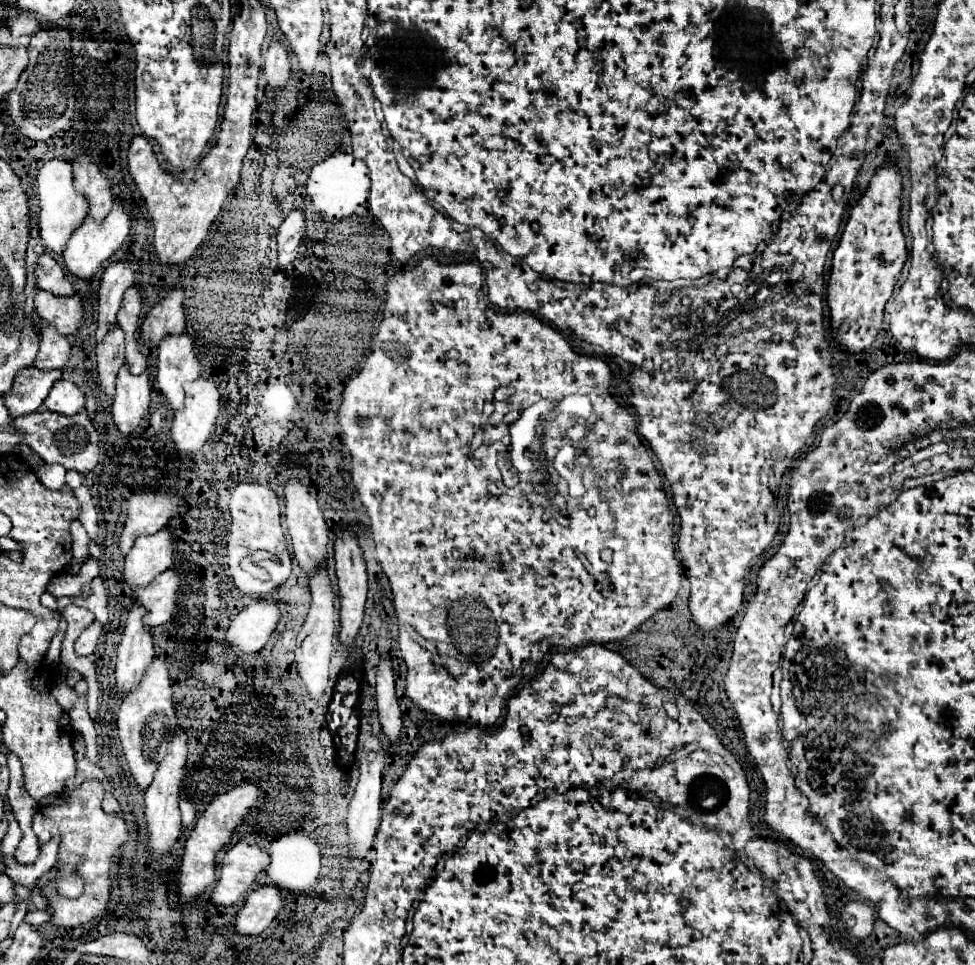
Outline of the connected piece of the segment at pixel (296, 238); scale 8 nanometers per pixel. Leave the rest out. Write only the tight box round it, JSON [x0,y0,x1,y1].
[278,209,306,265]

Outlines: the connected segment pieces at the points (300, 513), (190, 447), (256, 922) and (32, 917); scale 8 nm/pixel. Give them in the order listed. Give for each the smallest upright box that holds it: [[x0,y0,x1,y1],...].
[[284,479,328,573],[172,379,220,455],[236,885,284,935],[24,910,51,927]]

